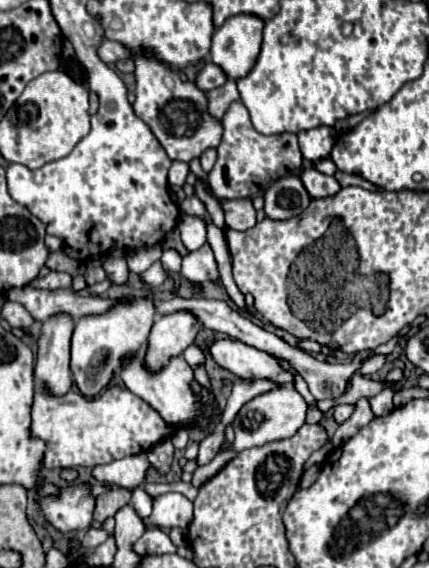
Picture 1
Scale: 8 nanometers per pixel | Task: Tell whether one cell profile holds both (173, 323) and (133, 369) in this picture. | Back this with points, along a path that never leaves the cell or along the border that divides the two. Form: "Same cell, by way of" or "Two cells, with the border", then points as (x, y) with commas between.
Two cells, with the border (144, 349), (147, 353), (147, 365), (152, 370), (161, 370), (162, 366), (165, 366), (171, 357), (183, 354)

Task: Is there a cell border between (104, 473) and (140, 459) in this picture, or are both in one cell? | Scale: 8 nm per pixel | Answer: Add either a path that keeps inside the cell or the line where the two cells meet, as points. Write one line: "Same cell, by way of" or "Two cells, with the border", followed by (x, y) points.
Same cell, by way of (122, 464)

